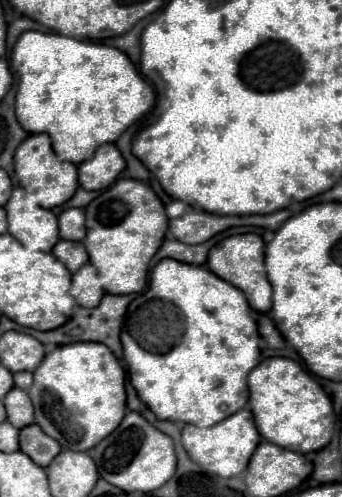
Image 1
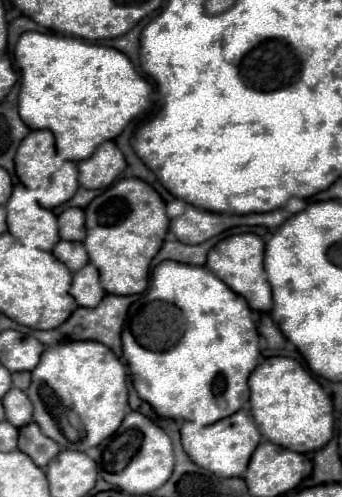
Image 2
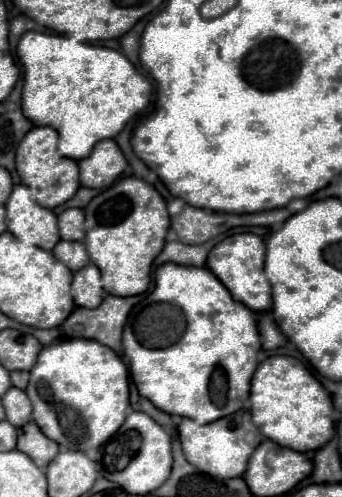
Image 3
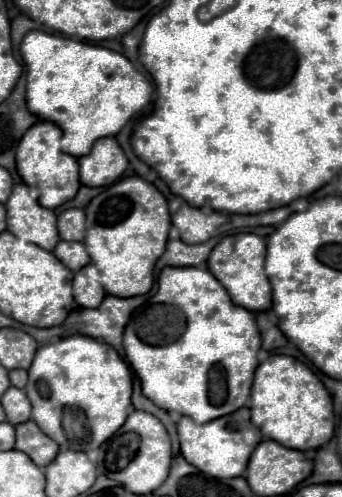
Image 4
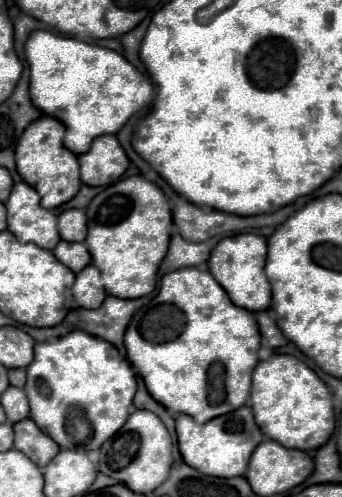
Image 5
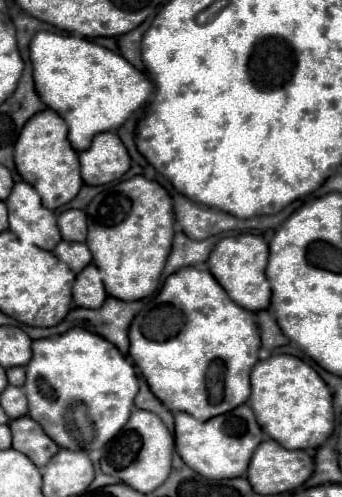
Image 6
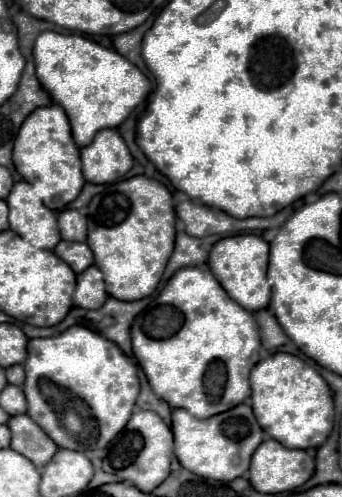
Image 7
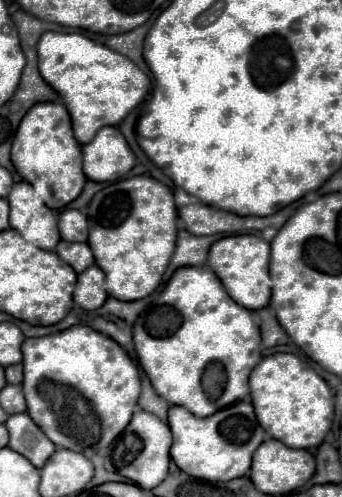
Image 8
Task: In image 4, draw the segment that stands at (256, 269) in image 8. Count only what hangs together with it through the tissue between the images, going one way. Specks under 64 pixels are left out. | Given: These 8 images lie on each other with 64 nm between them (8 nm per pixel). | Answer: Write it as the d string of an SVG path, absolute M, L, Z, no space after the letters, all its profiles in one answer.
M240 232L222 238L222 242L210 252L208 258L208 270L228 288L228 294L232 296L234 304L240 304L242 308L248 308L252 312L270 310L272 306L272 288L268 278L264 276L264 256L266 256L266 242L250 232Z

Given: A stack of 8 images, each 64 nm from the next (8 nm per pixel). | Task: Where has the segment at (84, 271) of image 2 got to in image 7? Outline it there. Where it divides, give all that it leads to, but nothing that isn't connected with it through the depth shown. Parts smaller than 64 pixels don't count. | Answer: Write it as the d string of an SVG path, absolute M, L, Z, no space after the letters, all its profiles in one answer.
M90 266L78 274L78 282L74 290L74 306L96 310L106 302L106 298L108 294L106 294L104 276L96 266Z

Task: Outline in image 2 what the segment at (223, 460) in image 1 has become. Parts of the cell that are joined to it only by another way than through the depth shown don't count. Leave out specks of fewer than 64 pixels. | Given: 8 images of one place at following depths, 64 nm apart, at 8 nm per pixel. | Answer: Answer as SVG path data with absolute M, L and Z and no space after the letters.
M238 410L236 414L224 420L218 420L216 424L210 424L210 426L196 426L192 422L184 422L180 428L180 434L182 434L184 452L190 456L190 460L220 478L242 476L252 452L262 440L248 410Z

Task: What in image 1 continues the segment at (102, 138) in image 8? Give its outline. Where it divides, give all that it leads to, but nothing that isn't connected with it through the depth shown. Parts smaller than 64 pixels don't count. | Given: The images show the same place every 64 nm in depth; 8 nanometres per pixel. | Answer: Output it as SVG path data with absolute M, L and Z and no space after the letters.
M102 144L96 154L78 166L79 186L84 190L104 190L114 184L126 162L114 144Z

